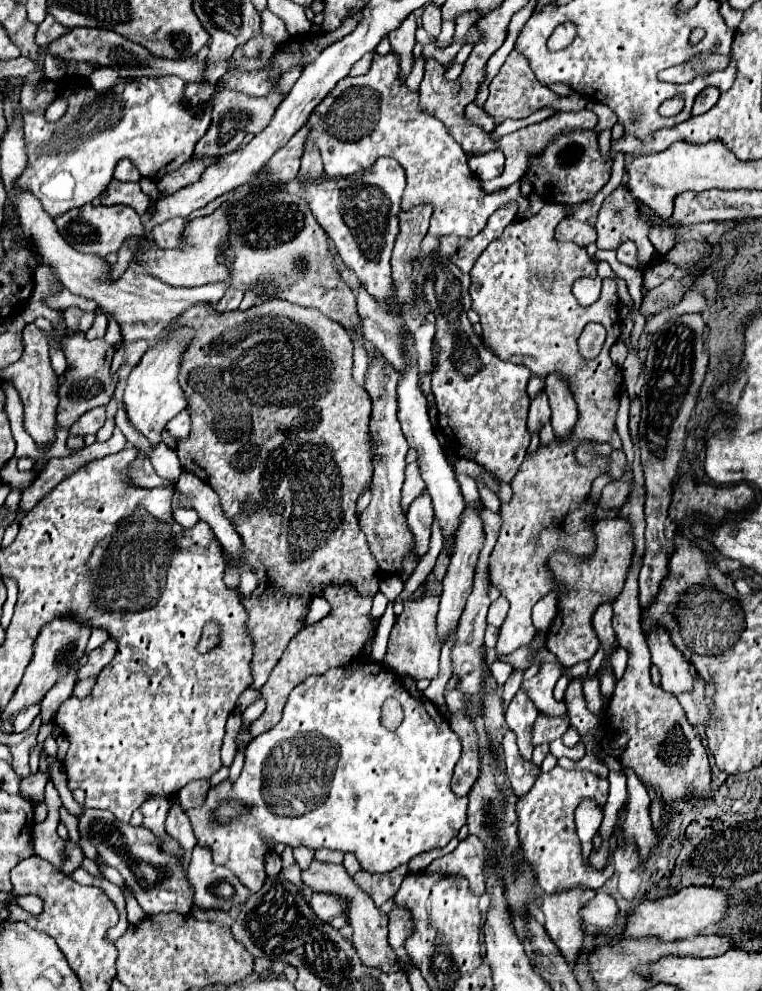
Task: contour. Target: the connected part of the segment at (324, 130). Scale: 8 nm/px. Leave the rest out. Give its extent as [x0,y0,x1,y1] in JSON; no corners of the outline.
[305,54,531,240]

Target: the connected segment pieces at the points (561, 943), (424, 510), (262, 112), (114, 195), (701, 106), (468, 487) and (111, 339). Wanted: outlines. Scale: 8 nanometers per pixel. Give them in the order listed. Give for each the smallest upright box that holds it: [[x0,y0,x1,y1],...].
[[539,890,593,966],[407,490,433,556],[193,90,283,158],[101,178,151,216],[691,90,719,116],[457,474,477,502],[105,318,121,344]]

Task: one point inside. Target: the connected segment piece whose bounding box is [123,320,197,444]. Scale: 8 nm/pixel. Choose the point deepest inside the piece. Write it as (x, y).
(153, 395)

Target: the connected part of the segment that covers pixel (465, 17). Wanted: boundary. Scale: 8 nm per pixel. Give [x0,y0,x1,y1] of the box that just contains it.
[454,12,483,38]

